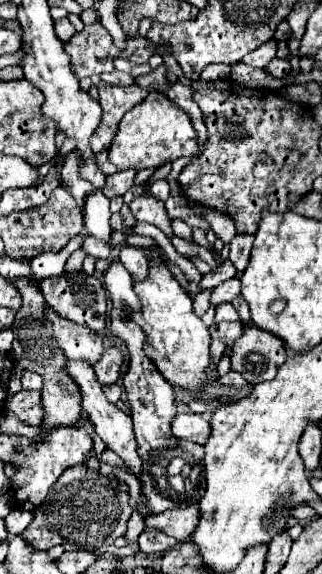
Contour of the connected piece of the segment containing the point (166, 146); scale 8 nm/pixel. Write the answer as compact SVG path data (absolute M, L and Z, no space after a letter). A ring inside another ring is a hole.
M151 91L139 107L133 107L119 123L119 133L115 135L111 147L109 147L109 159L117 167L117 171L123 169L157 169L165 163L173 163L179 157L197 157L199 145L197 145L197 131L191 125L191 117L179 109L173 101L169 101L161 91Z

